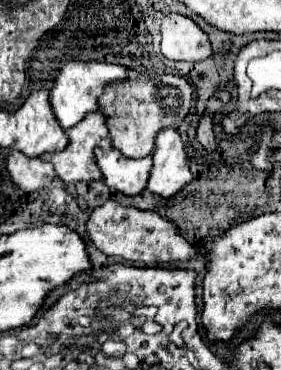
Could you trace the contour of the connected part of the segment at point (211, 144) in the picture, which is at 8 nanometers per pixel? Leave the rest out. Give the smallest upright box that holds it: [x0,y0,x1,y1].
[196,116,216,150]

